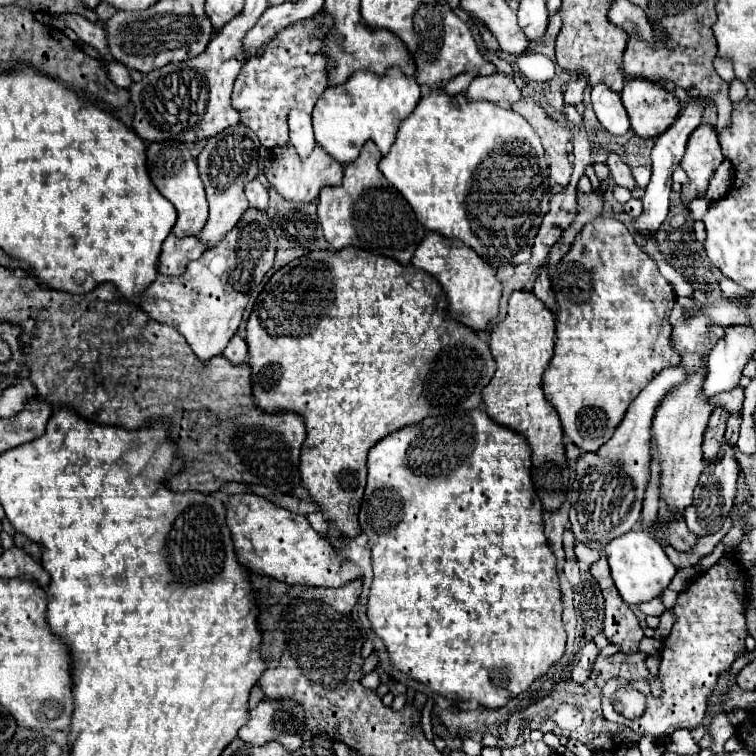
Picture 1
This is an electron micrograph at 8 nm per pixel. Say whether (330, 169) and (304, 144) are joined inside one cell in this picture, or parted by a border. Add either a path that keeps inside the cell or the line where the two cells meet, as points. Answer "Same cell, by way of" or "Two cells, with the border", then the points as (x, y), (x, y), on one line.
Two cells, with the border (290, 142), (294, 145), (294, 150), (297, 150), (301, 159), (309, 157), (318, 144)

